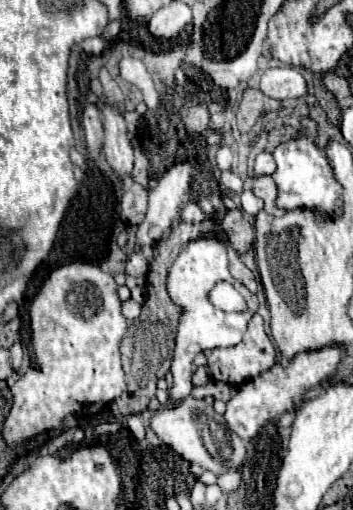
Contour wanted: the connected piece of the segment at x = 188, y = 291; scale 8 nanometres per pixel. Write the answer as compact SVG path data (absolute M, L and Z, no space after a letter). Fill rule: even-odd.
M202 238L196 242L190 242L182 254L176 258L176 262L170 268L168 274L168 292L170 298L182 306L182 318L180 318L180 326L178 326L178 336L176 336L176 350L174 350L174 358L172 358L172 392L170 398L174 402L182 402L186 396L190 396L192 390L192 360L198 352L204 352L208 348L228 348L234 346L242 340L244 332L246 332L246 324L252 318L252 314L256 314L258 310L258 298L238 280L234 280L228 272L228 256L226 256L226 246L218 240L218 238ZM226 280L230 284L234 284L234 288L244 296L248 308L246 312L236 312L236 314L228 314L218 310L216 306L210 304L208 300L208 292L210 288L220 282Z

